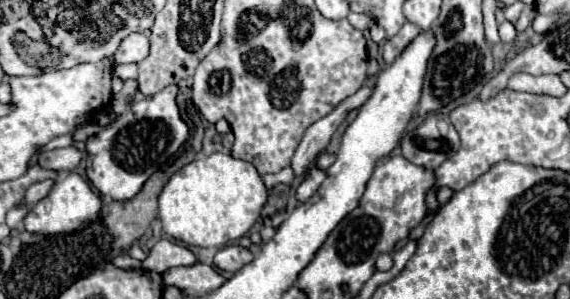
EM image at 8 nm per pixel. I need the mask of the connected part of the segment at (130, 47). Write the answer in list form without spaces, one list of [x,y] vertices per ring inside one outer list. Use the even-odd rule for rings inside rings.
[[[130,33],[122,39],[114,53],[116,63],[140,63],[150,49],[150,41],[144,33]]]

